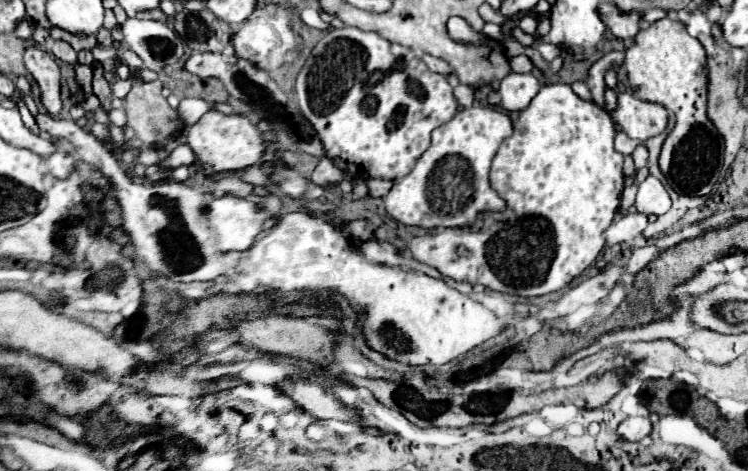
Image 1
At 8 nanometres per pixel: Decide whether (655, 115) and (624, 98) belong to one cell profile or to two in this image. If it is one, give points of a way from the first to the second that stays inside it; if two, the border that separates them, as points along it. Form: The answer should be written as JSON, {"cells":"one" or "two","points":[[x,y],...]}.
{"cells":"one","points":[[640,105]]}

